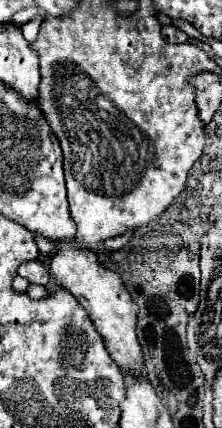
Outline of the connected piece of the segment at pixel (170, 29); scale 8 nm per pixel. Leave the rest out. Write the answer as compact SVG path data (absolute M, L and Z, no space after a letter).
M167 24L167 26L165 26L163 38L165 38L165 42L169 42L169 44L181 44L181 42L187 42L187 40L189 40L189 36L187 36L185 32L177 30L177 28L175 28L175 26L171 26L171 24Z

